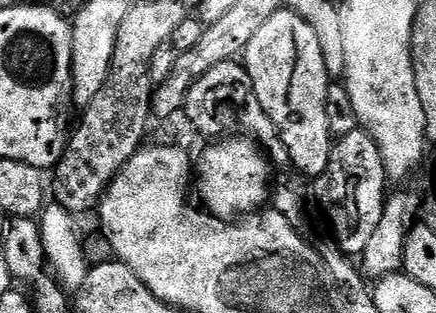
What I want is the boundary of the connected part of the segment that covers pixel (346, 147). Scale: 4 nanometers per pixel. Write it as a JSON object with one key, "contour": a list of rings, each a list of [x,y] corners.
{"contour":[[[356,128],[341,135],[331,145],[330,163],[313,183],[314,194],[334,233],[331,234],[333,241],[345,254],[358,256],[364,248],[368,248],[368,239],[376,230],[376,224],[380,224],[384,195],[387,193],[386,184],[388,177],[381,162],[380,149],[366,130]]]}

